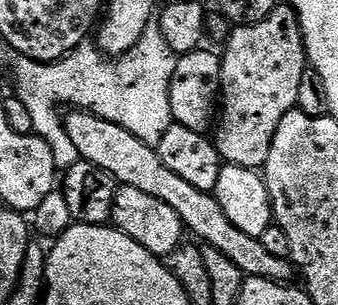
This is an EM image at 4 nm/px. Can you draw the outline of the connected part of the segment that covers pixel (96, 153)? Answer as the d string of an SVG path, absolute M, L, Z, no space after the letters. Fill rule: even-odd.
M71 108L65 114L64 122L68 137L72 139L81 160L96 163L96 167L108 171L108 175L117 179L119 186L136 187L139 191L160 199L160 203L168 203L168 207L172 207L172 211L180 215L183 226L189 232L191 229L202 245L211 245L216 247L216 251L228 255L228 259L232 259L232 263L236 263L236 267L240 267L246 277L286 283L293 278L290 276L295 276L296 270L287 258L270 254L261 239L244 235L240 227L232 224L232 219L224 215L224 207L220 207L213 193L199 191L192 187L192 183L180 179L180 175L175 175L169 167L164 167L164 159L160 159L155 146L144 143L136 135L132 135L132 131L84 109Z

